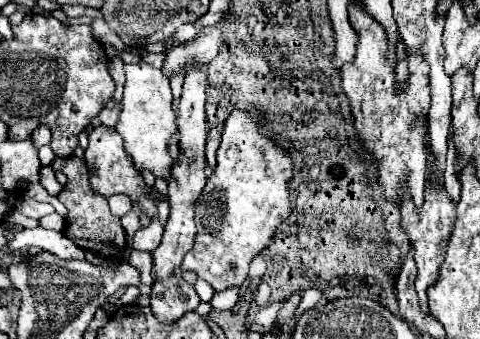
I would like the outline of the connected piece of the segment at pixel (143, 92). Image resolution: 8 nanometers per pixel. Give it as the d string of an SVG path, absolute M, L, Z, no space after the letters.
M145 61L125 65L125 93L121 99L121 113L115 131L123 137L123 147L137 171L151 171L155 179L171 179L173 157L169 155L169 139L177 133L175 107L169 79Z

